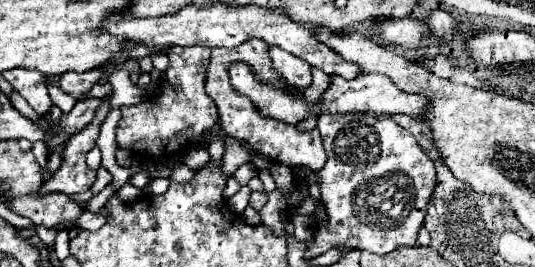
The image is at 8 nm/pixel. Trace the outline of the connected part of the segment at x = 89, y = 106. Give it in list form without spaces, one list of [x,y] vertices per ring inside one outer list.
[[[85,98],[85,100],[79,100],[73,110],[65,116],[61,116],[61,128],[69,134],[73,132],[79,132],[83,126],[89,124],[89,120],[93,120],[93,114],[99,106],[99,98]]]

